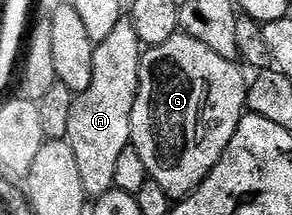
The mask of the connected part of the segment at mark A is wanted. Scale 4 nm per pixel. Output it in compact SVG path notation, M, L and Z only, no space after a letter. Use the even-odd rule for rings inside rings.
M130 19L120 20L107 39L95 42L94 75L90 75L90 87L86 87L86 91L78 94L72 102L66 138L74 153L74 160L78 163L78 176L82 179L85 198L95 199L103 193L112 192L114 166L122 156L122 151L130 148L141 52L138 31L134 31Z

